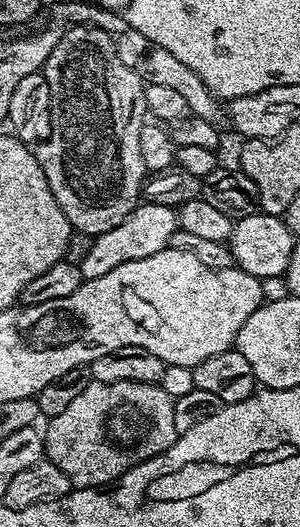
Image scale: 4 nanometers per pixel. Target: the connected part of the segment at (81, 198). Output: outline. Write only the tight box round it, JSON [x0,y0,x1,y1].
[37,26,148,237]

